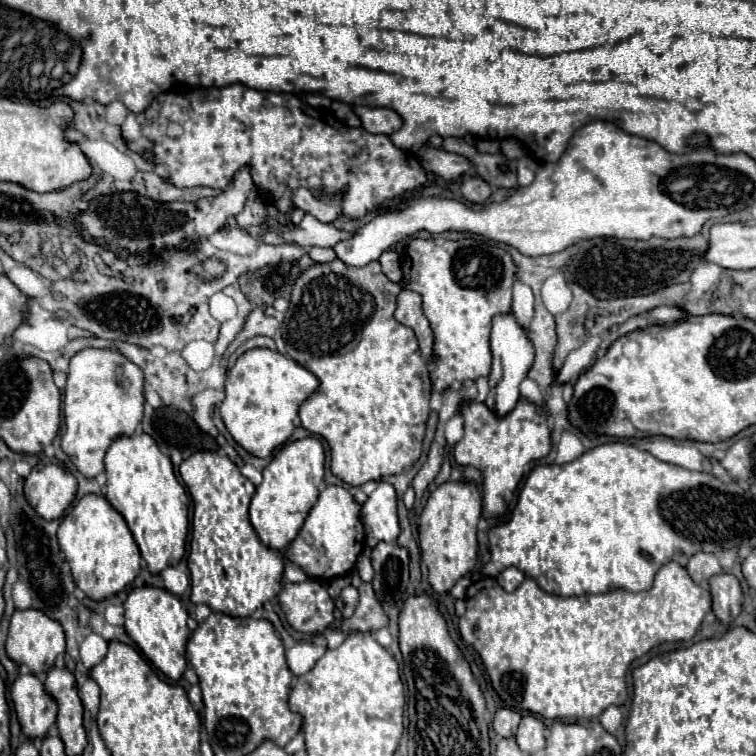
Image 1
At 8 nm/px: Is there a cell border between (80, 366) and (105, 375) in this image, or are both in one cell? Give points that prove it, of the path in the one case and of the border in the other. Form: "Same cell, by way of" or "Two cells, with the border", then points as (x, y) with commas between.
Same cell, by way of (93, 371)

